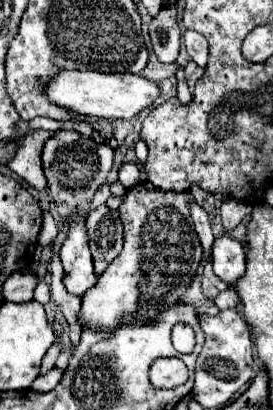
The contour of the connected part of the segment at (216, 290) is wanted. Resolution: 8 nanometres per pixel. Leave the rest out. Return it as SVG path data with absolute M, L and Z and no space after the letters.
M208 256L208 260L204 262L204 272L202 272L202 292L204 292L204 296L214 300L226 288L228 288L228 284L212 272L212 260Z

